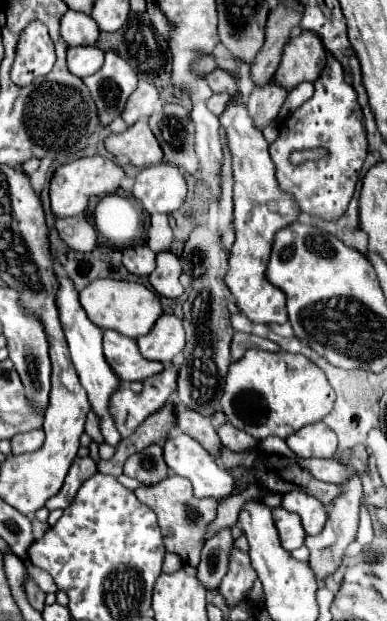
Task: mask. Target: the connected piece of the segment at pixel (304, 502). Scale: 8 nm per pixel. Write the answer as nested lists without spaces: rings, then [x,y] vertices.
[[[302,491],[286,493],[282,499],[282,507],[300,515],[306,535],[316,535],[326,525],[328,511],[326,511],[324,503],[320,503],[316,497],[308,497]]]

